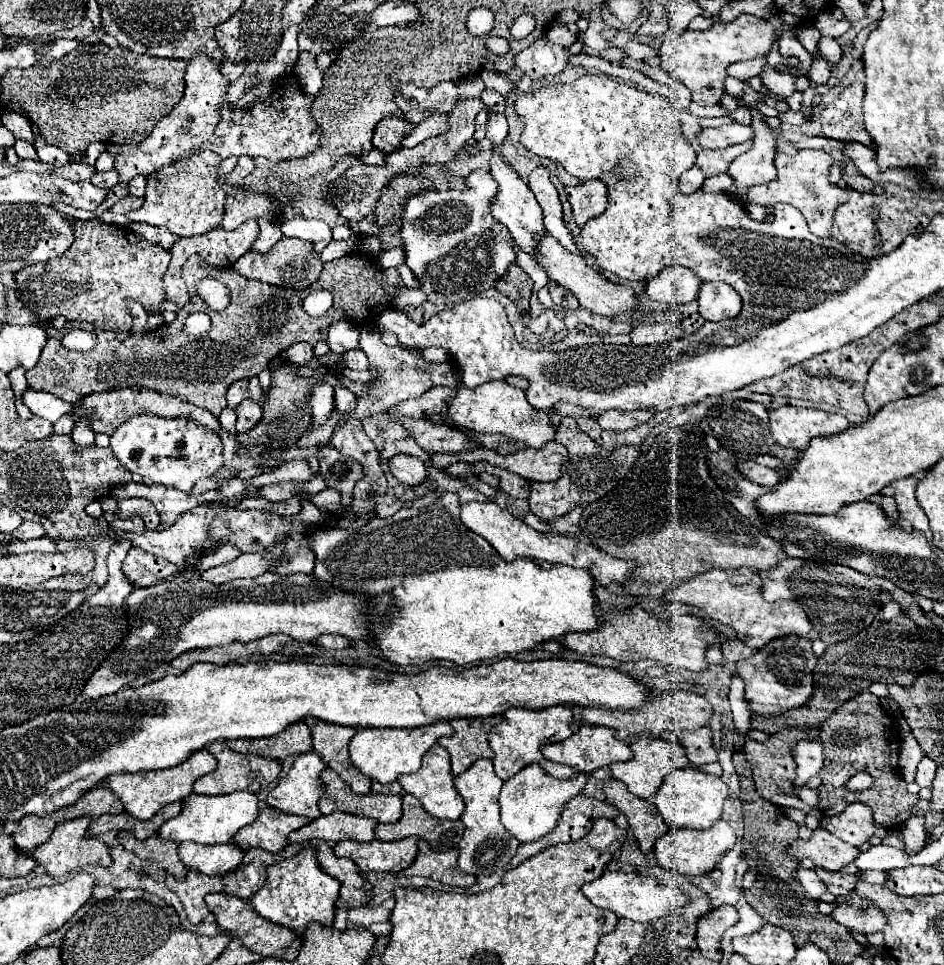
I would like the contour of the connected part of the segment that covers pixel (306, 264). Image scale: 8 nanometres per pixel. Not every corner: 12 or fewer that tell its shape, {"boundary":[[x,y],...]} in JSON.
{"boundary":[[278,240],[250,250],[234,270],[250,280],[304,290],[320,278],[312,242]]}

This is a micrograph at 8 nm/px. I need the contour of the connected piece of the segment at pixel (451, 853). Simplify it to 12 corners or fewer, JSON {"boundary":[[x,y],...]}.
{"boundary":[[430,850],[418,858],[404,876],[426,876],[448,886],[472,886],[476,876],[458,870],[458,850]]}

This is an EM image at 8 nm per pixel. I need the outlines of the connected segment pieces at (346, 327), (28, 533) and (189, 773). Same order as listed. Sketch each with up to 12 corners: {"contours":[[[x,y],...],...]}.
{"contours":[[[334,322],[328,344],[336,354],[360,348],[360,328]],[[28,520],[14,532],[20,540],[46,536],[42,524]],[[198,750],[174,770],[112,774],[126,812],[150,820],[190,796],[216,758]]]}

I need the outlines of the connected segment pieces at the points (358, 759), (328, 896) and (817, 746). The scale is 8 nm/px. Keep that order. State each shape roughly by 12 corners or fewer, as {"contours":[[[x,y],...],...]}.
{"contours":[[[360,728],[350,760],[382,784],[416,772],[424,752],[452,736],[424,728]],[[312,850],[268,868],[262,918],[332,926],[340,882]],[[800,740],[794,786],[806,786],[824,766],[824,746]]]}

